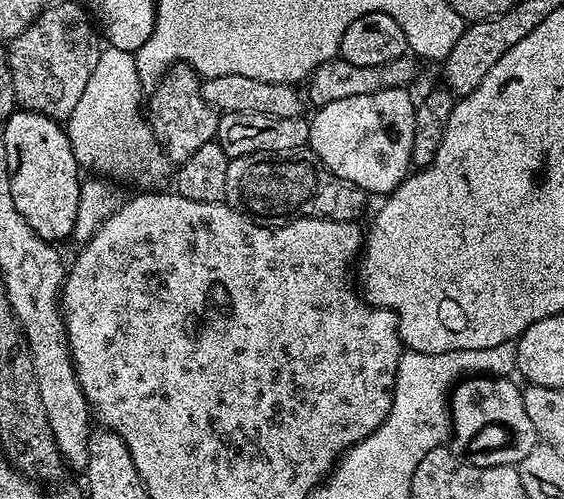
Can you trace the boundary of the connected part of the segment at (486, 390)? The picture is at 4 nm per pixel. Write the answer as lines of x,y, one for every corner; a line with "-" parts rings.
511,377
465,378
450,395
450,430
458,441
470,441
487,426
505,426
512,433
512,439
505,446
498,447
493,454
484,454
478,458
481,466
519,467
520,462
526,460
526,456
530,456
530,452
538,444
534,424
530,424
530,416
526,416
526,404
521,387
516,387
512,381

